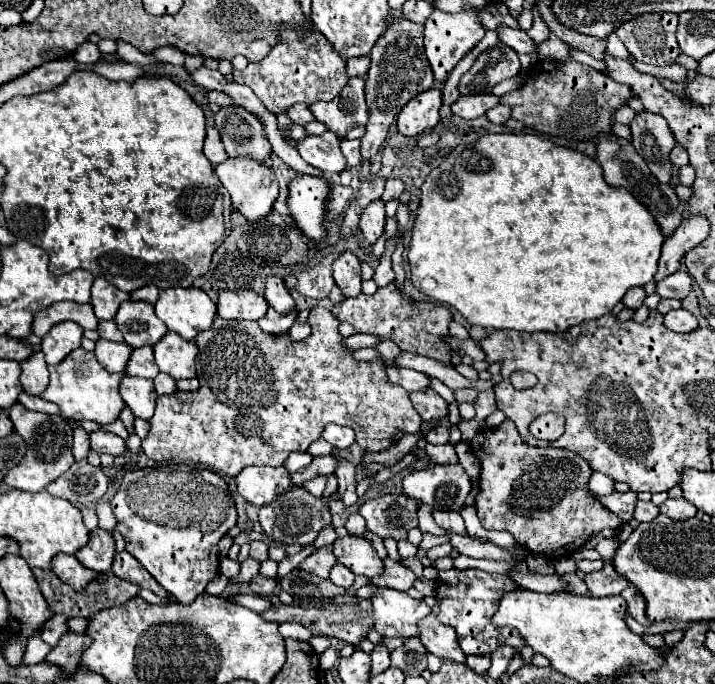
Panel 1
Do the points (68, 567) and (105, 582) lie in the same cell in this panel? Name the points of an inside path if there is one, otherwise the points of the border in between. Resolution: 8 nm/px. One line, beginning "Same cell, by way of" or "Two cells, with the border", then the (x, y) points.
Two cells, with the border (50, 568), (64, 583), (77, 590), (84, 589), (91, 580), (95, 580), (98, 572)

